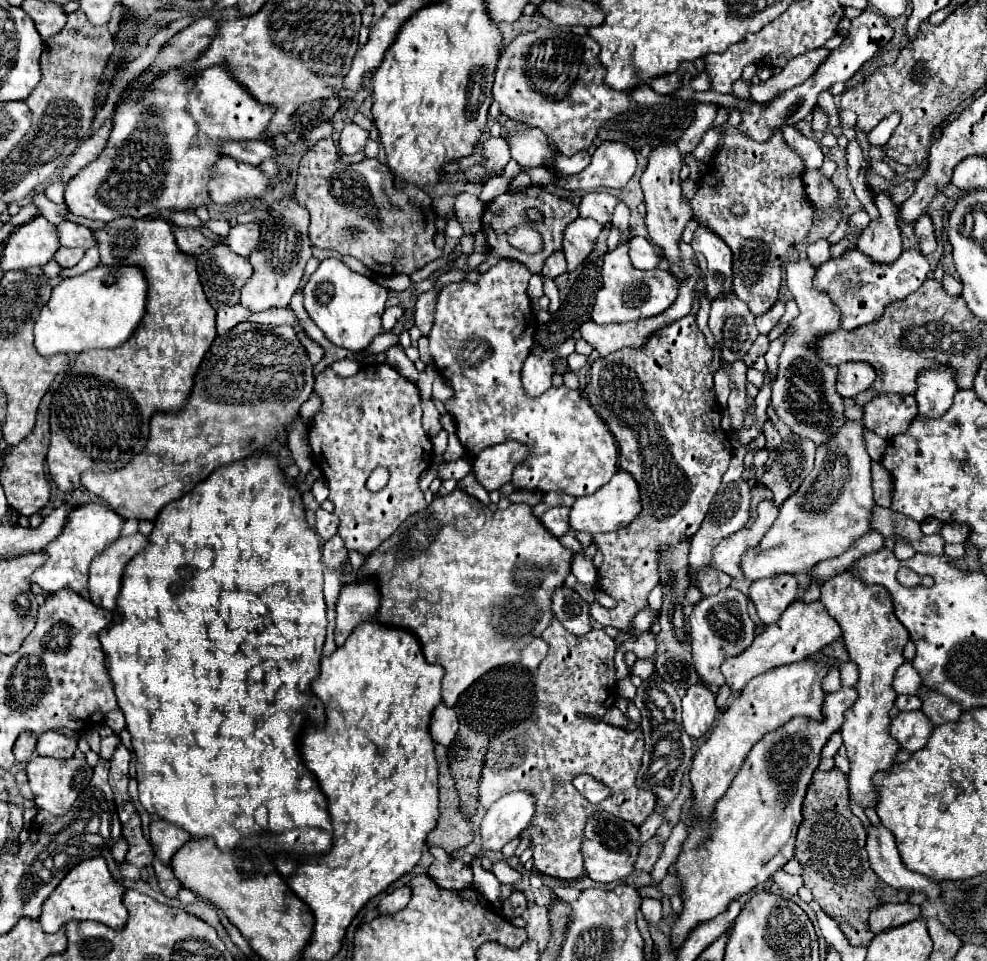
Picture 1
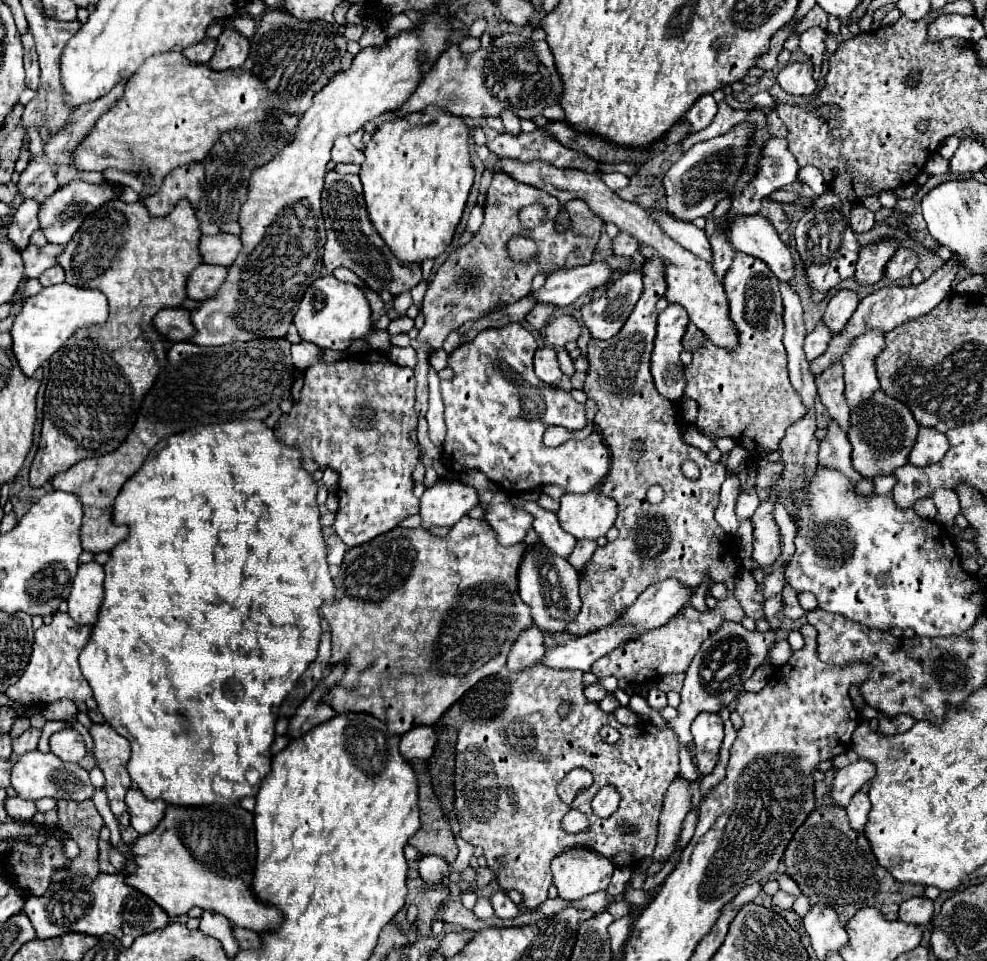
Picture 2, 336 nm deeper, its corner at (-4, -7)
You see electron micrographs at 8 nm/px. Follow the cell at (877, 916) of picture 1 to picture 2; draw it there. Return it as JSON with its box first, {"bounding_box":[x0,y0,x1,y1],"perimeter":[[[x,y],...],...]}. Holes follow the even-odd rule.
{"bounding_box":[900,898,934,924],"perimeter":[[[910,898],[900,906],[900,920],[912,924],[928,924],[934,916],[934,902],[930,898]]]}

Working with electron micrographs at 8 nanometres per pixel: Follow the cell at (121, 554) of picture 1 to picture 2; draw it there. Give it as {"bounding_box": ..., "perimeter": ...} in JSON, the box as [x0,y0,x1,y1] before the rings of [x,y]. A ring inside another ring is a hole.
{"bounding_box":[68,562,104,626],"perimeter":[[[96,562],[80,564],[78,574],[72,582],[72,592],[68,596],[68,614],[76,624],[92,626],[98,620],[98,608],[104,596],[104,570]]]}

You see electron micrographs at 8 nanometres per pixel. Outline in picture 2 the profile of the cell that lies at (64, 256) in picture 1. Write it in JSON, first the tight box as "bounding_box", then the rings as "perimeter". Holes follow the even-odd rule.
{"bounding_box":[38,266,64,286],"perimeter":[[[52,266],[52,268],[48,268],[48,270],[46,270],[38,280],[40,280],[42,286],[60,284],[60,282],[64,282],[64,270],[62,270],[60,266]]]}

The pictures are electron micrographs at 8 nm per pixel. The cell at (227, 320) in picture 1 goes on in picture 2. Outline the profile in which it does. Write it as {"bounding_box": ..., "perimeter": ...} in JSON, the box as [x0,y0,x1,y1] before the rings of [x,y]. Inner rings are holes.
{"bounding_box":[152,308,194,342],"perimeter":[[[164,308],[156,312],[152,320],[152,328],[156,328],[164,338],[172,342],[184,342],[194,334],[190,312],[182,308]]]}

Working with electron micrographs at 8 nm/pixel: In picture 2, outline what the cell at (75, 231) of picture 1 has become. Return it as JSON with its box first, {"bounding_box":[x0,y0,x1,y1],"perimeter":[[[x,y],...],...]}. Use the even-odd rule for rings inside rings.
{"bounding_box":[22,244,64,278],"perimeter":[[[28,244],[28,248],[22,252],[24,278],[38,278],[44,270],[56,266],[56,256],[62,250],[64,246],[54,246],[54,244],[46,244],[44,248]]]}

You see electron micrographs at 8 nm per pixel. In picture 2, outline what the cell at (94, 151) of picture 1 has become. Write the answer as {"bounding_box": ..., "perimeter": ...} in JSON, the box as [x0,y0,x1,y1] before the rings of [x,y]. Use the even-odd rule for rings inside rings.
{"bounding_box":[6,200,40,252],"perimeter":[[[24,200],[10,218],[6,238],[18,248],[18,252],[30,244],[32,232],[38,230],[38,210],[40,204],[36,200]]]}

